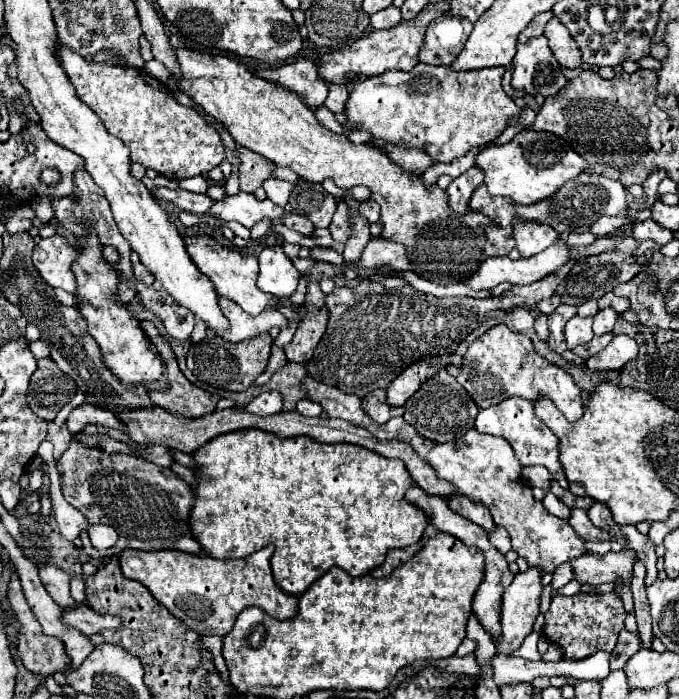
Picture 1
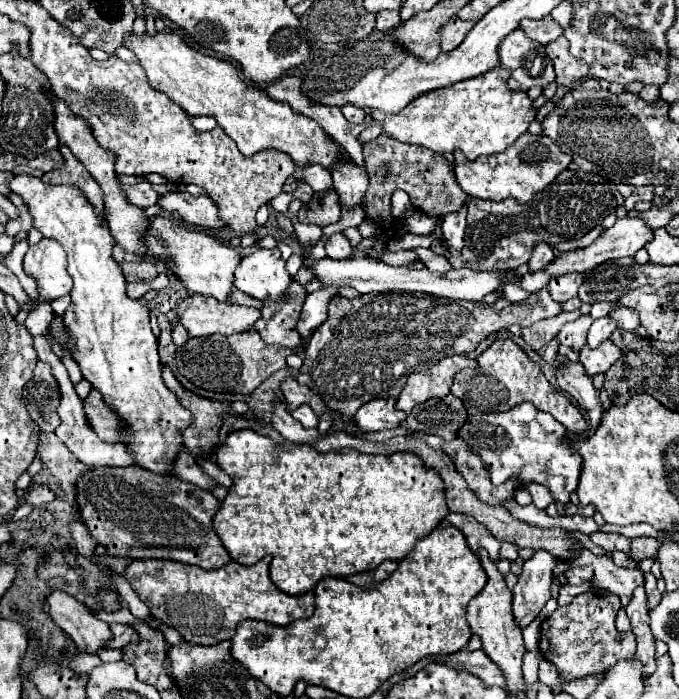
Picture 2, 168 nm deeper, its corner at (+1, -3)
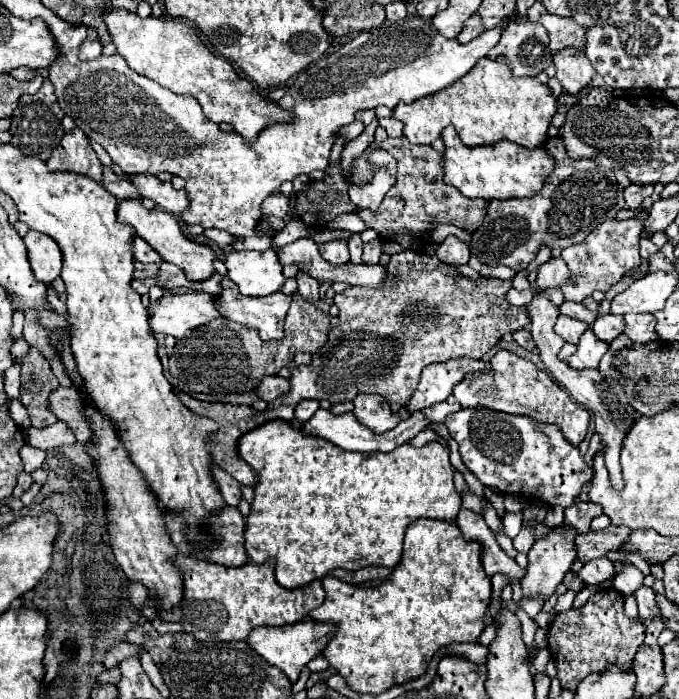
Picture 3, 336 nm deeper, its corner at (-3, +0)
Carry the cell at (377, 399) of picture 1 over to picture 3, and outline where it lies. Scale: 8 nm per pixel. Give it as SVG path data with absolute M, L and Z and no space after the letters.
M356 395L352 403L354 403L354 415L374 433L384 433L396 427L396 423L410 417L408 409L400 409L398 413L394 413L382 395Z

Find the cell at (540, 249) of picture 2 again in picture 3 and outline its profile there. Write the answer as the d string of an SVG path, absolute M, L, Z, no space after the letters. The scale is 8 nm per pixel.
M552 257L544 265L538 267L538 275L536 275L538 289L560 287L566 281L568 281L568 267L560 257Z

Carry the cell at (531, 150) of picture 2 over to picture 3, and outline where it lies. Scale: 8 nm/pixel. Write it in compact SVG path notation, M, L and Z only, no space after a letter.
M446 127L442 131L442 139L446 143L444 153L444 181L458 187L466 197L482 197L490 199L508 199L508 197L532 197L544 185L544 179L552 173L556 161L546 151L546 147L526 149L516 143L494 143L480 147L466 147L456 135L454 127Z

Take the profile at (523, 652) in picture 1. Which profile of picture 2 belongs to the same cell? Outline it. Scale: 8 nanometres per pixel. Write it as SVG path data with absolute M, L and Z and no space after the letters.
M534 618L534 620L530 622L530 626L522 630L522 636L524 636L526 650L532 650L532 648L528 648L528 642L534 642L534 644L536 644L536 648L538 648L538 638L540 638L540 620L538 620L538 618Z

